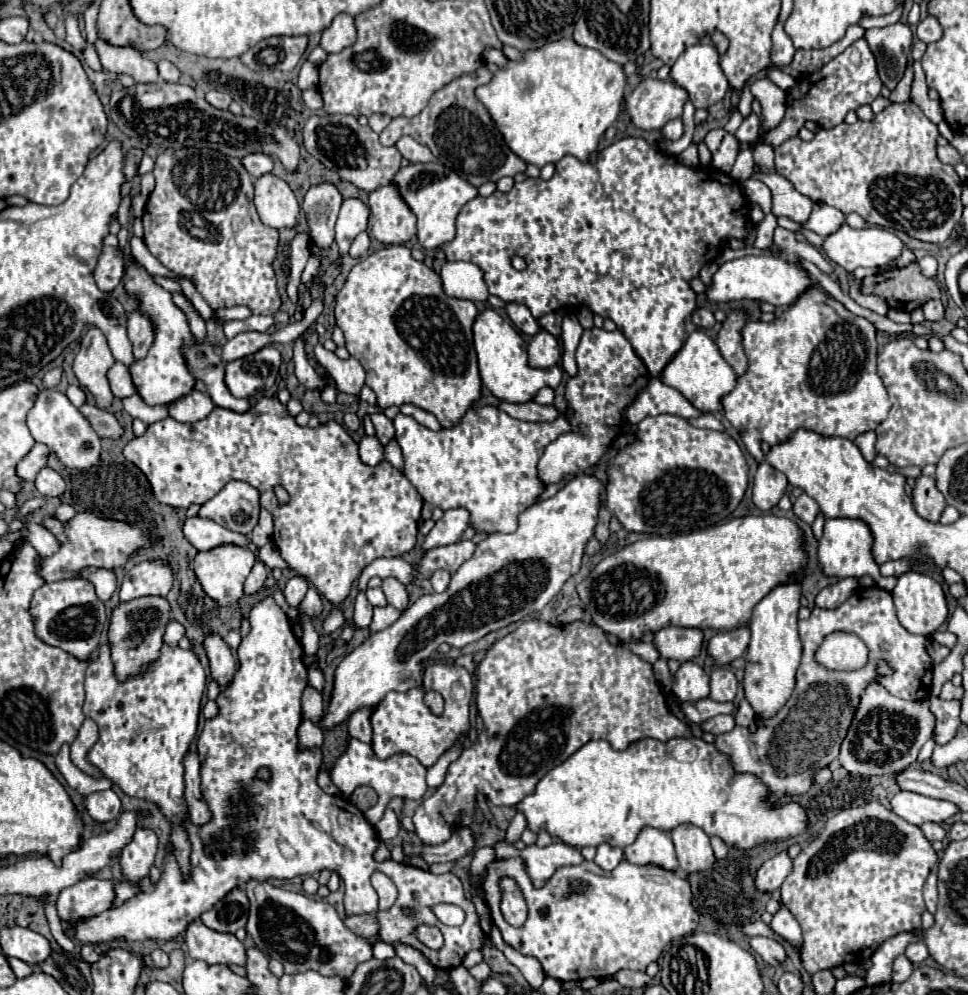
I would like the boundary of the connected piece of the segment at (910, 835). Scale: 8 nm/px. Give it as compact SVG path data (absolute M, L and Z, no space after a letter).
M867 803L867 805L861 805L861 807L855 807L855 809L845 809L841 813L837 813L835 817L831 817L825 825L825 829L821 831L821 835L817 839L813 839L807 847L801 849L801 853L793 859L793 871L789 873L789 877L783 881L781 885L781 903L795 915L795 919L799 921L801 925L801 931L803 931L803 945L799 949L795 949L797 957L801 959L803 963L803 969L809 973L809 975L815 975L817 971L821 969L833 969L833 967L841 967L841 965L847 965L847 963L863 963L865 959L869 959L877 947L897 935L897 933L903 933L903 931L915 931L915 929L921 929L921 915L925 911L925 901L923 901L923 883L927 879L927 875L931 873L931 869L937 865L937 853L935 849L931 847L931 841L923 835L923 831L917 827L917 825L911 825L907 823L905 819L901 819L899 815L895 815L891 809L883 807L881 803Z

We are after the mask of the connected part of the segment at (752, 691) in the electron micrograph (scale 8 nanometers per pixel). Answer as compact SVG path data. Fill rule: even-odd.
M787 583L775 587L769 595L765 595L753 609L753 617L749 623L751 643L747 649L747 665L745 665L745 699L751 703L759 721L771 719L791 697L795 689L795 671L801 661L801 641L797 635L797 611L799 611L801 585Z

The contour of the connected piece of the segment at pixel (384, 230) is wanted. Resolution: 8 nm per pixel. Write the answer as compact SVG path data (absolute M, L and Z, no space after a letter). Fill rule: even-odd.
M395 183L369 193L371 235L385 245L401 245L417 237L417 217Z

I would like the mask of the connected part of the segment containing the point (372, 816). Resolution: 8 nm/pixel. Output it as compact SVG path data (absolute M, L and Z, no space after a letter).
M349 739L347 743L347 749L343 755L337 757L337 761L333 763L329 775L331 775L331 781L339 787L339 791L343 793L345 799L351 797L351 793L355 791L355 787L359 785L369 785L373 787L377 793L379 793L379 801L377 805L365 813L365 819L375 825L377 821L381 821L383 817L383 809L387 807L387 803L393 799L393 797L403 797L403 799L423 799L425 791L427 791L427 783L425 783L425 767L411 755L393 755L385 761L379 761L375 757L375 753L371 751L371 745L367 743L361 743L357 739Z

